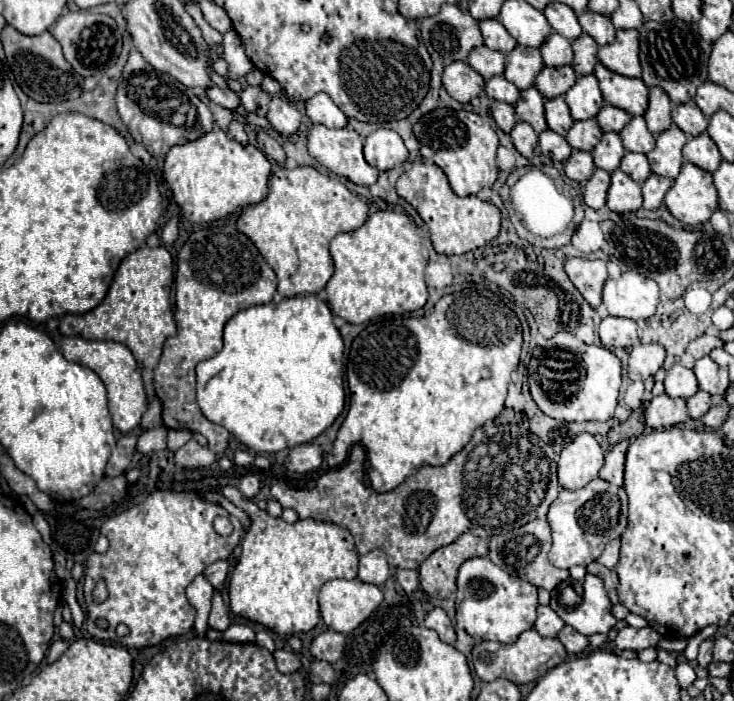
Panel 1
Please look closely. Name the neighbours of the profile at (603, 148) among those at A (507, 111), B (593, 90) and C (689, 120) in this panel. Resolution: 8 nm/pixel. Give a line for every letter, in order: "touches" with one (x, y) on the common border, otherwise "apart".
A: apart
B: apart
C: apart

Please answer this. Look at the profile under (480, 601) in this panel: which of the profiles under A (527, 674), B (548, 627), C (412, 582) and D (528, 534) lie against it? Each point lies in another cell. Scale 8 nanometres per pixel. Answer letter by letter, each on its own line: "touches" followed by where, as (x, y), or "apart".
A: touches (504, 642)
B: touches (535, 616)
C: apart
D: touches (510, 574)

